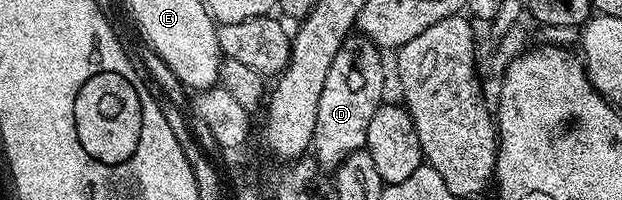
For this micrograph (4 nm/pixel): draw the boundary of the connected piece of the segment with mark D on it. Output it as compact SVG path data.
M362 35L350 36L349 40L339 47L331 71L327 71L327 80L323 82L323 96L319 98L319 115L315 118L315 135L311 146L311 156L318 166L325 171L337 170L352 153L365 148L367 126L371 115L383 104L381 92L385 89L385 65L381 62L382 50Z

